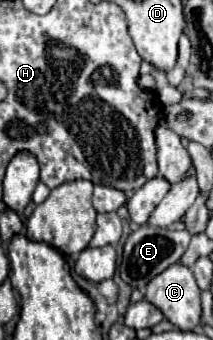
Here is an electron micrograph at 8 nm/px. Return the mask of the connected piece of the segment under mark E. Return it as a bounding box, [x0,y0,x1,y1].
[121,225,191,289]

